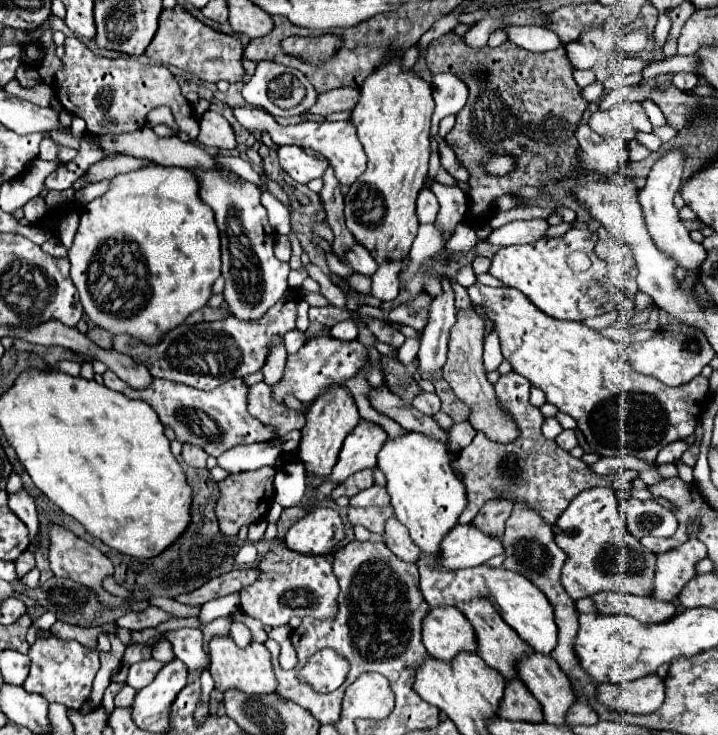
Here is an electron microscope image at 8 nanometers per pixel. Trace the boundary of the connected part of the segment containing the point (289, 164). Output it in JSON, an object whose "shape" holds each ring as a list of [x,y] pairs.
{"shape":[[[280,146],[278,162],[280,168],[300,184],[308,184],[312,178],[320,178],[328,166],[326,160],[304,154],[300,146]]]}

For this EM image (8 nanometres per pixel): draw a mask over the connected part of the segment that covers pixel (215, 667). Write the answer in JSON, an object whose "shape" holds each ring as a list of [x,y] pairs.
{"shape":[[[216,636],[210,642],[210,674],[214,678],[216,690],[228,692],[238,690],[244,694],[272,694],[276,690],[276,676],[272,670],[272,658],[264,644],[252,642],[248,648],[238,648],[230,636]]]}

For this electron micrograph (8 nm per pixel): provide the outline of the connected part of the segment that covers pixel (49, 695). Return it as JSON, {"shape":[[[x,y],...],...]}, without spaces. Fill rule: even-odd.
{"shape":[[[44,630],[28,650],[30,674],[24,682],[24,690],[44,696],[48,702],[58,702],[70,710],[80,712],[84,702],[90,700],[92,682],[100,668],[98,652],[82,646],[76,640],[60,640],[54,632]]]}

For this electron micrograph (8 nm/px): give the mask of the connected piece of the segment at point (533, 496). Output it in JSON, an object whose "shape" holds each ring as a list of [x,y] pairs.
{"shape":[[[516,372],[504,374],[494,384],[494,388],[504,410],[514,416],[520,428],[520,436],[512,444],[496,444],[490,442],[482,432],[478,432],[472,444],[458,454],[454,468],[464,472],[462,482],[468,490],[468,506],[458,520],[460,524],[470,524],[486,500],[500,496],[512,502],[528,502],[530,508],[534,508],[548,524],[554,524],[554,520],[566,510],[566,506],[584,490],[598,486],[610,486],[612,490],[632,490],[632,480],[638,476],[636,470],[620,470],[618,474],[604,478],[596,476],[580,458],[574,458],[554,440],[546,440],[542,436],[540,428],[544,416],[540,408],[530,404],[530,382],[524,376]]]}

